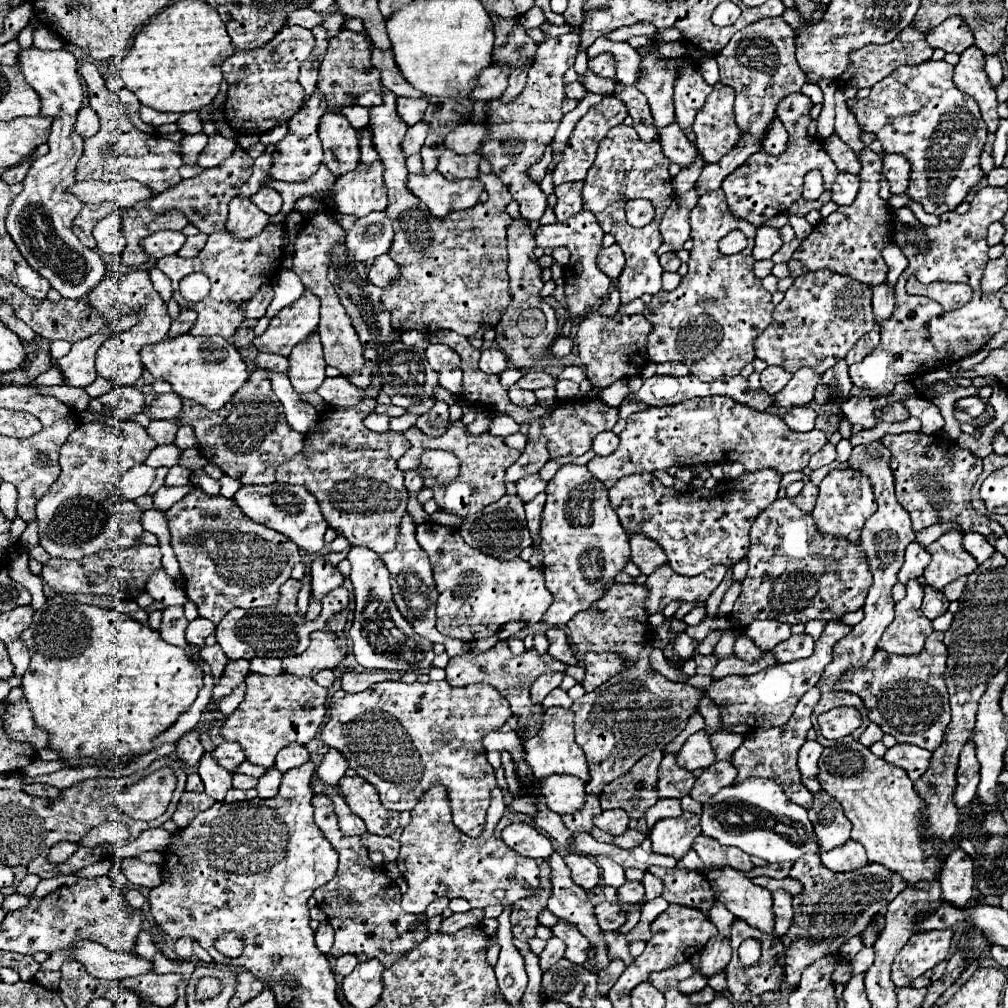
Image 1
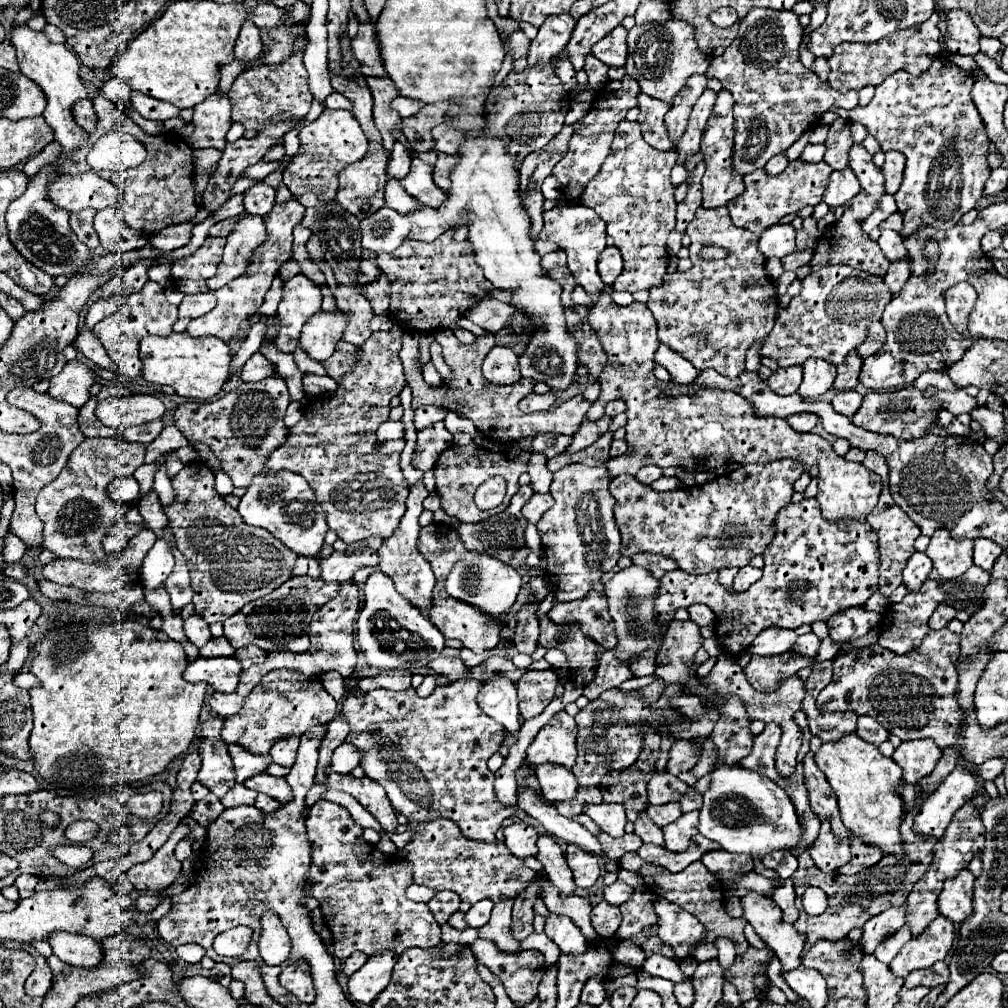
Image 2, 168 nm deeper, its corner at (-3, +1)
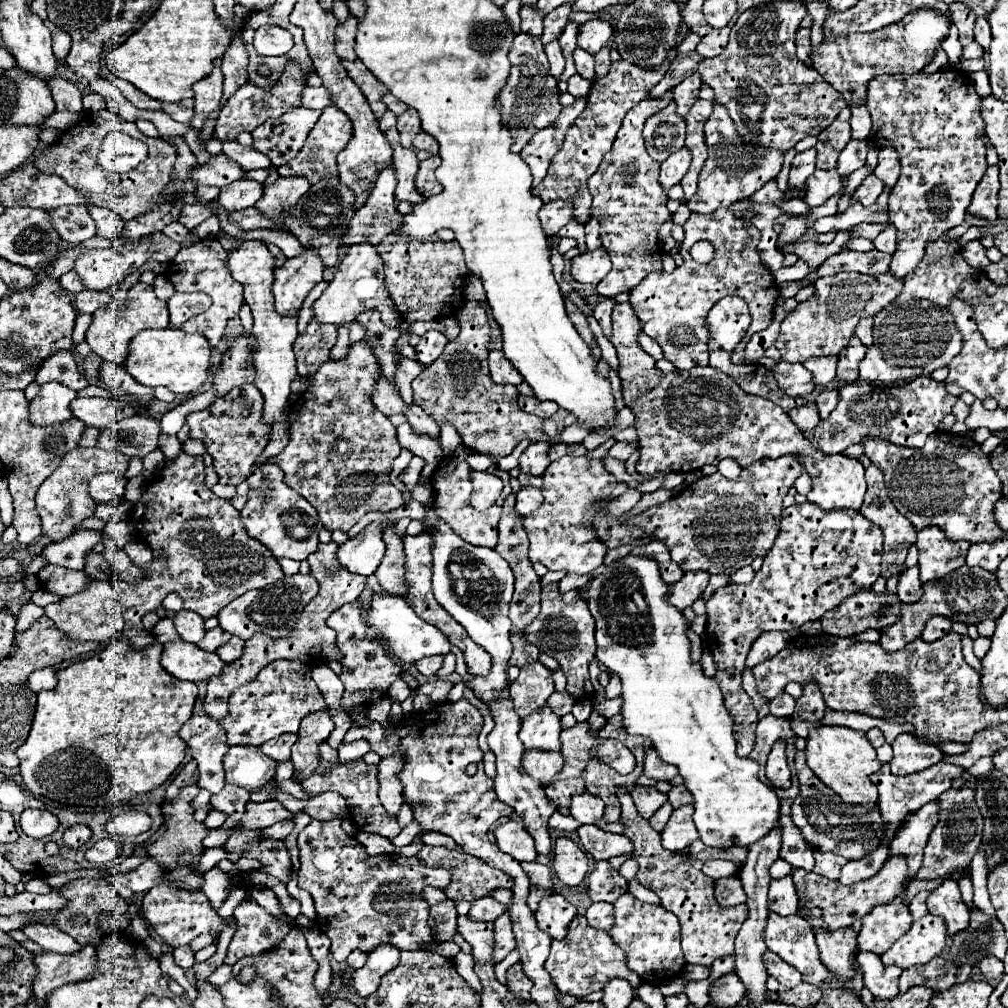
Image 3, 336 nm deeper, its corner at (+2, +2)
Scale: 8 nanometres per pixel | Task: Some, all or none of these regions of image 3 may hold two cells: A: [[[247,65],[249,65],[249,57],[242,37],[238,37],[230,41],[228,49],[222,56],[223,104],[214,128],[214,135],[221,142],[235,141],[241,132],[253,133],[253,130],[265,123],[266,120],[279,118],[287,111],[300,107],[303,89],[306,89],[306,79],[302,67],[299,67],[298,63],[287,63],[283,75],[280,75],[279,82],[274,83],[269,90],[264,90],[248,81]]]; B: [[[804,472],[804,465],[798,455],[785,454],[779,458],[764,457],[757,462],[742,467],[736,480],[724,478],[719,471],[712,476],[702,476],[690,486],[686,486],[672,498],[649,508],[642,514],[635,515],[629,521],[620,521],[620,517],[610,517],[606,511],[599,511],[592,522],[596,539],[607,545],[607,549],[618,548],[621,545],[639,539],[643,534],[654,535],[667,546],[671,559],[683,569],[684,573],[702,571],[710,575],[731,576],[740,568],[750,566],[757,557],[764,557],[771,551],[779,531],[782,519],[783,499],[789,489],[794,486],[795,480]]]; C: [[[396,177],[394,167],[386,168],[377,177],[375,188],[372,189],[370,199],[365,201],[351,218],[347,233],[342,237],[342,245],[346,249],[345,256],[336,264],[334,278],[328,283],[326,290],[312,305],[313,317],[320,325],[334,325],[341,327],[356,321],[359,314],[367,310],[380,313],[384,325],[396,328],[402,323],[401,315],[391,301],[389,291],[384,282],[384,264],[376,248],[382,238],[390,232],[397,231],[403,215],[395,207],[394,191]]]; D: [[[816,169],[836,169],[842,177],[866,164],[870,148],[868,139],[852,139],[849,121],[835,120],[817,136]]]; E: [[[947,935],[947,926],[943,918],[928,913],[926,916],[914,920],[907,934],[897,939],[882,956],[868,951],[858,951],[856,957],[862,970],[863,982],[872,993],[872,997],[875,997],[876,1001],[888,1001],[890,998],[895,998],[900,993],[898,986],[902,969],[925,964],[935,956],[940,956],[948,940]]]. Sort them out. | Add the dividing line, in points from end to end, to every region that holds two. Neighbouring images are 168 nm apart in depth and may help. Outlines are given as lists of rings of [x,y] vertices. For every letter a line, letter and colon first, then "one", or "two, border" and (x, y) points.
A: two, border (248, 81), (244, 82), (223, 104)
B: one
C: two, border (375, 245), (365, 239), (354, 243), (346, 249)
D: two, border (852, 139), (837, 155), (836, 168)
E: two, border (880, 956), (880, 959), (887, 965), (893, 964), (902, 968)

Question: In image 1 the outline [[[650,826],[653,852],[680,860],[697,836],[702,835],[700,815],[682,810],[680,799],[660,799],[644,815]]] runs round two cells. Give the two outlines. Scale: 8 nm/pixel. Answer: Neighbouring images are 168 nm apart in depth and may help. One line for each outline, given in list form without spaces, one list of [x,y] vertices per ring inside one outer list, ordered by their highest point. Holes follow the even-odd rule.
[[[660,799],[644,815],[650,827],[665,818],[677,818],[683,814],[680,799]]]
[[[683,811],[677,818],[665,818],[650,827],[653,852],[680,860],[690,849],[697,836],[702,835],[700,815]]]

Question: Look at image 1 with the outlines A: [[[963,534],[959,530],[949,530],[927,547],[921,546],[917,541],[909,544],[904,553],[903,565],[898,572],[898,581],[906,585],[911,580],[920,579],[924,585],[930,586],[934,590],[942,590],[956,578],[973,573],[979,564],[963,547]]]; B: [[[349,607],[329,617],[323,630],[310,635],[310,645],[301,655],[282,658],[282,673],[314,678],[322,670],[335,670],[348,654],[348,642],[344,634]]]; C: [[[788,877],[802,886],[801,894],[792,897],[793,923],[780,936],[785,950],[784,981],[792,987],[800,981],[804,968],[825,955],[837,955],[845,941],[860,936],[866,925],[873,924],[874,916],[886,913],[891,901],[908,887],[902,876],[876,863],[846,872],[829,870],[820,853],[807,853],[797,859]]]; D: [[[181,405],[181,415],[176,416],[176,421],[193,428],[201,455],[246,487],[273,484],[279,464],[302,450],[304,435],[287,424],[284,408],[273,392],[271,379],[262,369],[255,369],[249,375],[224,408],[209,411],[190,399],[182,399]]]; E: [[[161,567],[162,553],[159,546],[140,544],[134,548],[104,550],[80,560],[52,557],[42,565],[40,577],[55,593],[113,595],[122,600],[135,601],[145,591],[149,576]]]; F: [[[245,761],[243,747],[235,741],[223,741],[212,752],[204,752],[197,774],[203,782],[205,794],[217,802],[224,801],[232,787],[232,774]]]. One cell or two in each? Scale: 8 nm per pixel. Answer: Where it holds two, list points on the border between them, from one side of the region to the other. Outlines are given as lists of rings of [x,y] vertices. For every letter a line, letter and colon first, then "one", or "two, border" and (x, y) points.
A: two, border (926, 547), (929, 561), (923, 570), (922, 579)
B: one
C: one
D: one
E: one
F: two, border (212, 752), (214, 759), (231, 775)

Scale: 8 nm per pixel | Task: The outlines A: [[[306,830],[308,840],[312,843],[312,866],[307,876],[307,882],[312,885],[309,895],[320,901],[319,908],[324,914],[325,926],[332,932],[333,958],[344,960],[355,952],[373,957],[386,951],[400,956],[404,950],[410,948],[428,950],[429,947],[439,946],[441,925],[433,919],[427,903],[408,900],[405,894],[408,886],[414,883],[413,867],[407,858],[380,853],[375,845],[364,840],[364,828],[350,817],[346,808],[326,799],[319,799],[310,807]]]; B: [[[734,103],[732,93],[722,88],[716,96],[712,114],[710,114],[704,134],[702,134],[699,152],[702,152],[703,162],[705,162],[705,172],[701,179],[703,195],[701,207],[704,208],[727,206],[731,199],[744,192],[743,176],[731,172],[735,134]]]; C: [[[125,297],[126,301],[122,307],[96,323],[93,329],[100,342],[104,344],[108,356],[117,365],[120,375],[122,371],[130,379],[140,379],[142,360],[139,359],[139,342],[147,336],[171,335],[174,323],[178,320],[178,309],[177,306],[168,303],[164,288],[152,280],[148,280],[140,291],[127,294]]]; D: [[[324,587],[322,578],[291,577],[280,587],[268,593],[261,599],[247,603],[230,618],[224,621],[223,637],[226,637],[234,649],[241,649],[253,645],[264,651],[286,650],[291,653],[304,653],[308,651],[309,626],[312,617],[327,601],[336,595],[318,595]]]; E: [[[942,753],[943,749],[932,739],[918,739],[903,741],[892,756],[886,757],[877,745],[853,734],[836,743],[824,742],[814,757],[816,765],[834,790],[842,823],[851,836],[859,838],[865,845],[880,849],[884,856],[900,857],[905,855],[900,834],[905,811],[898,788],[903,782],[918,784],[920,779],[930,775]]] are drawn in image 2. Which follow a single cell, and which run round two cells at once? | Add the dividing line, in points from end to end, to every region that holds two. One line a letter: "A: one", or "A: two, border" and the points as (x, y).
A: one
B: one
C: one
D: one
E: two, border (891, 756), (901, 768), (904, 781)

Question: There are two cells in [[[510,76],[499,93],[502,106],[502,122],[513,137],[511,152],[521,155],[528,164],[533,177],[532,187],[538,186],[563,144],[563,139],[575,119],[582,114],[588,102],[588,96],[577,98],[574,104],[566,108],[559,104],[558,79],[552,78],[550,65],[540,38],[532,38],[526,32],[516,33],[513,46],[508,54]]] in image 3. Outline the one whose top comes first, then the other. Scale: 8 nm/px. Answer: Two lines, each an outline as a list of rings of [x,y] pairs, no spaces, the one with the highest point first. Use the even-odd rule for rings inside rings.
[[[519,31],[515,35],[508,57],[510,76],[501,89],[498,100],[502,106],[502,122],[513,137],[511,152],[520,155],[526,142],[529,142],[537,131],[553,123],[564,107],[559,104],[558,79],[552,78],[550,74],[549,61],[540,38],[532,38],[531,34]]]
[[[588,96],[575,99],[574,104],[561,110],[560,116],[553,123],[537,131],[529,142],[526,142],[520,155],[531,171],[532,187],[538,186],[547,175],[547,169],[551,165],[553,157],[559,153],[559,148],[561,148],[569,128],[582,114],[587,102]]]

